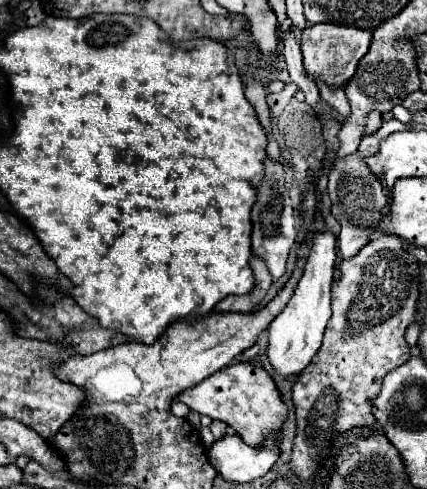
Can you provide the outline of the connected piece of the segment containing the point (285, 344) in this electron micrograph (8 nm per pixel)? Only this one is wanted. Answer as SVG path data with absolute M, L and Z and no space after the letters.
M322 229L314 235L314 245L310 249L310 257L306 261L302 279L298 281L298 287L290 299L290 303L284 307L284 311L270 323L268 327L268 361L276 369L280 377L300 375L304 367L312 361L316 351L320 349L322 335L326 329L326 323L330 319L330 289L332 289L332 267L334 267L334 235L330 229Z

